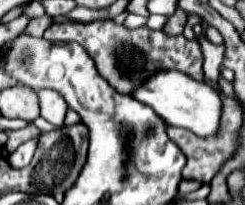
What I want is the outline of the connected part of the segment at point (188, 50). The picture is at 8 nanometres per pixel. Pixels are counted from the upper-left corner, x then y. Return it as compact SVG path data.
M110 19L106 21L92 21L92 23L54 23L44 33L50 41L76 41L80 43L86 53L94 59L98 73L120 93L132 93L148 75L152 75L158 69L178 69L178 65L202 65L202 53L196 43L196 39L188 41L184 35L168 37L164 31L150 31L150 29L134 29L128 31L124 27L114 25Z

